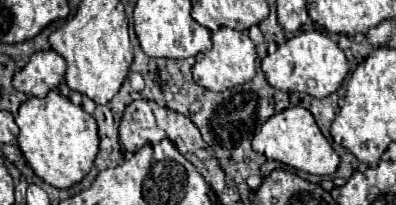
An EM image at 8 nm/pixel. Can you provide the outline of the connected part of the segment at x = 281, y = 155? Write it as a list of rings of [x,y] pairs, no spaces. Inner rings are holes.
[[[292,107],[272,115],[252,139],[252,149],[262,153],[266,159],[280,161],[288,167],[306,171],[310,175],[334,175],[338,169],[338,155],[328,143],[328,139],[318,129],[312,113],[304,107]]]

